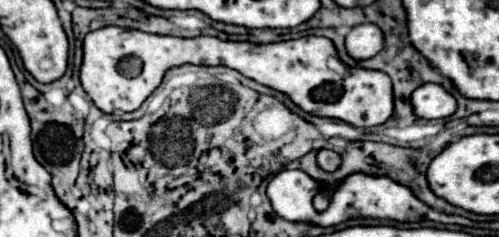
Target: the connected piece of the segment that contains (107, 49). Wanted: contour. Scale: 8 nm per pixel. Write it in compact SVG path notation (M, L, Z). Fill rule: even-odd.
M101 27L97 31L91 31L83 37L83 65L81 65L81 85L85 93L91 97L91 101L103 111L103 113L115 113L115 111L135 111L141 107L141 103L159 87L163 75L167 69L193 63L193 65L225 65L241 75L271 87L275 91L285 93L299 109L307 113L317 113L317 117L331 117L345 123L351 123L355 127L373 127L381 125L391 117L393 111L393 87L391 79L383 75L381 71L367 71L367 69L347 69L349 73L339 75L327 67L327 59L335 57L337 51L333 43L325 37L301 37L293 41L281 41L281 43L267 43L267 45L255 45L255 43L239 43L239 41L221 41L214 36L199 36L193 39L179 39L169 35L151 35L143 31L131 31L121 27Z

